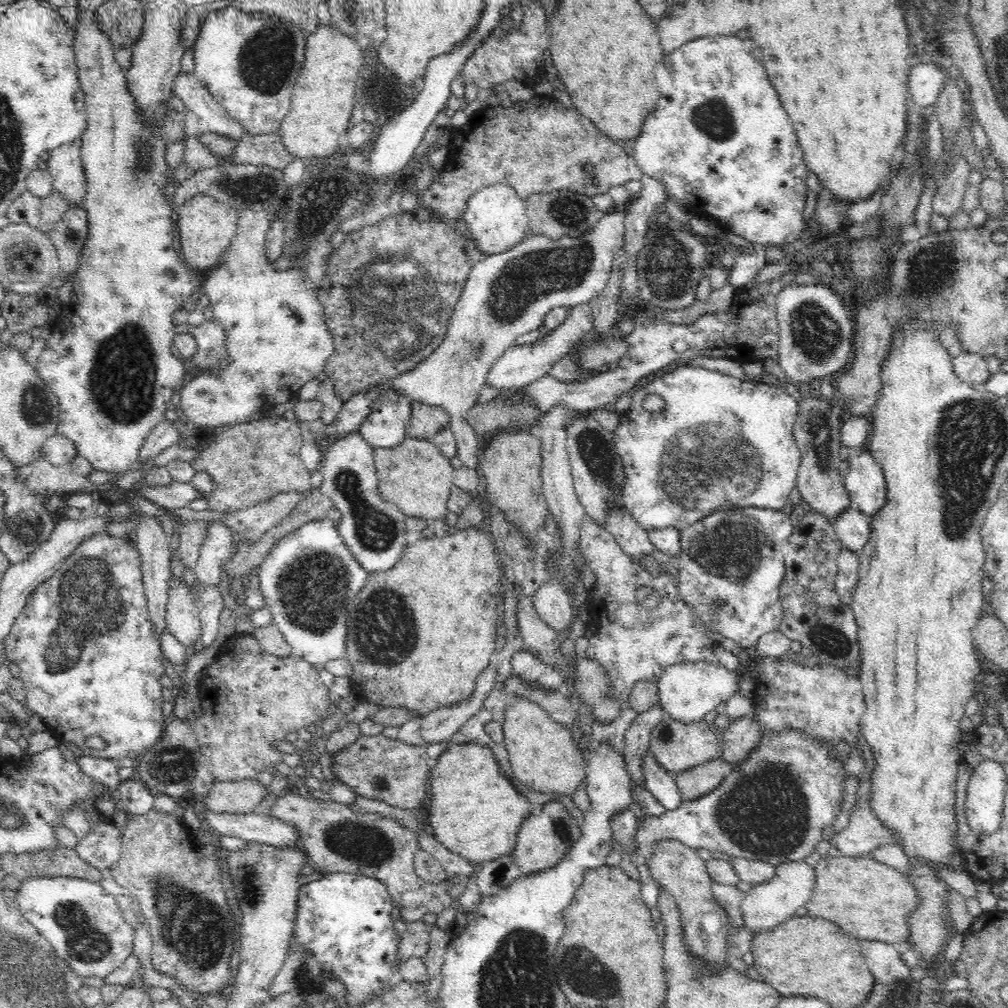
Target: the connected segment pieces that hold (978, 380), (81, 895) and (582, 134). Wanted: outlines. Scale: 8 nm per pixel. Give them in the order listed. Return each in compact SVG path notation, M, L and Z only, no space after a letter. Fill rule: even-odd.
M962 350L962 352L952 359L954 372L960 380L978 389L991 376L988 371L988 361L981 354Z
M64 876L30 880L26 878L16 890L15 899L24 916L44 934L44 938L48 938L48 942L56 949L56 955L64 959L84 980L92 976L104 979L114 970L122 968L126 958L133 952L135 930L124 921L125 913L116 903L116 897L106 892L98 882Z
M538 96L528 102L516 102L512 107L485 104L482 109L474 113L467 124L459 128L450 128L451 141L448 144L449 157L440 171L440 176L432 185L423 190L419 198L419 205L428 209L434 218L456 223L462 220L466 212L468 198L478 192L480 188L494 184L506 184L512 187L521 199L532 194L559 191L562 189L579 192L594 197L596 194L608 193L614 186L625 185L629 181L641 181L643 173L636 165L634 156L627 154L619 144L612 139L602 136L596 126L580 116L574 110L562 106L554 96ZM584 166L594 166L594 174L586 176Z

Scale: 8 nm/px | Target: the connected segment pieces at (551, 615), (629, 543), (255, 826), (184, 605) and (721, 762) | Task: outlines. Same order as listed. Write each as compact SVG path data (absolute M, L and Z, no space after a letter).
M558 575L548 577L532 596L534 609L541 620L558 634L566 630L573 620L570 597L570 594L563 590Z
M614 506L608 510L608 520L604 526L615 538L615 541L634 562L644 560L655 551L653 542L624 506Z
M204 808L203 818L216 835L236 836L247 842L267 844L276 848L300 846L300 833L294 825L257 811L246 814L212 812Z
M173 575L174 580L169 582L169 600L166 606L165 622L167 630L176 637L181 644L184 644L188 649L192 649L193 645L200 640L202 637L202 626L199 618L198 606L192 599L191 590L187 585L176 580L177 578Z
M719 756L700 766L678 772L675 781L680 789L682 800L694 800L712 792L714 788L720 786L720 782L724 780L729 770L732 770L732 765Z

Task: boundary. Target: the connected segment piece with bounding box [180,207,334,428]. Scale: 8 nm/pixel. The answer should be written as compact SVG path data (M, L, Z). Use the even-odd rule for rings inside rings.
M243 208L238 212L238 224L236 230L236 237L232 240L230 247L225 251L222 261L216 267L211 269L211 276L205 280L205 285L201 286L204 293L208 296L210 301L210 308L213 311L213 319L223 324L227 343L225 358L228 361L227 367L224 369L216 369L213 372L205 372L202 375L194 377L193 380L186 384L181 390L180 410L184 412L190 422L194 422L197 426L202 428L216 428L219 426L236 425L252 420L255 412L264 410L264 406L268 404L282 404L289 400L298 400L298 393L307 382L316 377L319 372L322 372L326 366L327 360L334 352L334 339L331 332L328 330L328 325L324 321L324 307L318 299L319 290L304 277L302 269L294 269L294 267L285 267L280 263L272 263L268 261L265 254L266 234L270 226L270 214L267 212L251 212L248 208Z

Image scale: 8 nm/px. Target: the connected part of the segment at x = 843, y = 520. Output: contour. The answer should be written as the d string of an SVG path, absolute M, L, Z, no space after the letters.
M846 508L833 522L843 547L860 553L870 538L870 518L857 508Z

